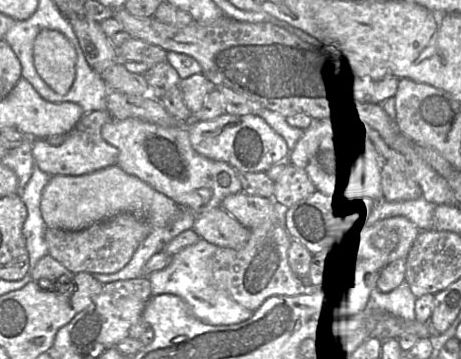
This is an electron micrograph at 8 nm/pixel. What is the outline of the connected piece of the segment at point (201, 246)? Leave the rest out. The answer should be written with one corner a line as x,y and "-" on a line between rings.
200,238
193,245
181,249
172,256
171,263
162,270
148,276
151,295
173,294
182,298
193,315
210,325
231,325
249,319
251,311
237,303
225,290
221,289
213,276
213,257
218,246

